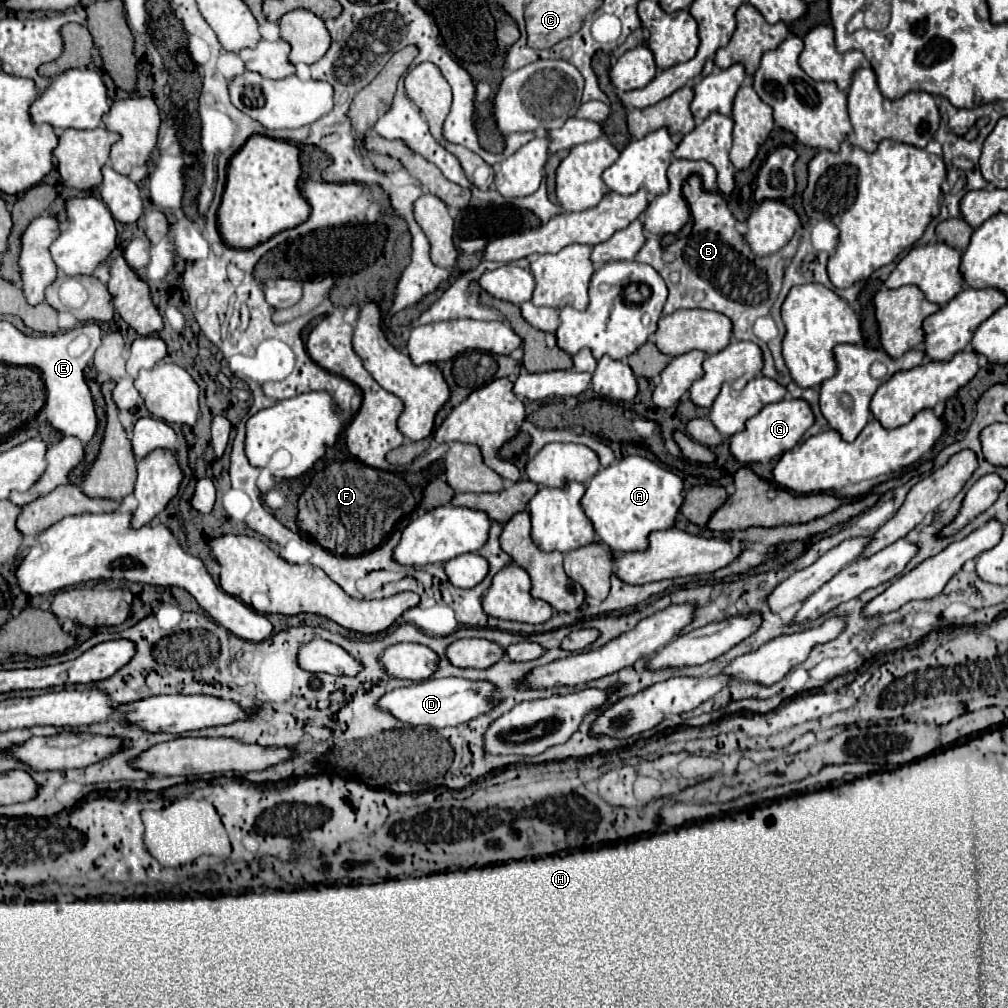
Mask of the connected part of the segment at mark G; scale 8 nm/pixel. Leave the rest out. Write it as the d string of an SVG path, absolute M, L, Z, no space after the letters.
M785 398L777 404L767 404L757 416L747 420L747 428L743 432L731 438L731 454L743 464L749 464L749 462L767 464L775 456L781 456L783 452L791 450L807 432L807 428L813 426L813 422L815 422L815 416L811 412L811 406L805 400Z

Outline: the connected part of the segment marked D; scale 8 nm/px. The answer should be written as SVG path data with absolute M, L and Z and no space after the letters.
M431 678L421 684L413 684L407 688L397 688L387 694L383 694L377 700L377 708L389 712L399 722L409 726L433 726L433 728L445 728L445 726L457 726L463 724L491 708L489 702L491 686L485 682L471 682L461 678Z

